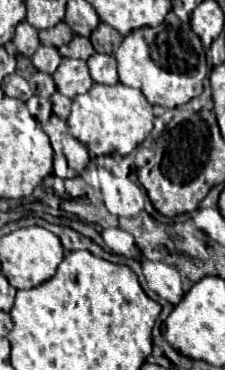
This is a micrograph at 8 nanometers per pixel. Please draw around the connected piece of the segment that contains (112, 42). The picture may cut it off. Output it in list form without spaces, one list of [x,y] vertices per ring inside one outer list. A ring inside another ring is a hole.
[[[99,23],[99,27],[91,33],[91,43],[97,53],[113,55],[117,51],[117,47],[121,45],[121,41],[123,41],[121,33],[115,31],[113,27],[109,27],[107,23]]]

